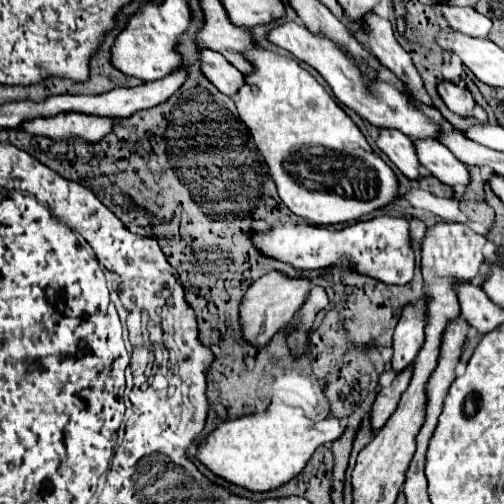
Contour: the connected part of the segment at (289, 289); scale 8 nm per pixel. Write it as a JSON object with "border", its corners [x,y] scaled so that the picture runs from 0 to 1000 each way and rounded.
{"border":[[[546,536],[502,560],[482,591],[482,611],[478,611],[478,643],[486,647],[486,675],[510,687],[530,683],[534,667],[542,667],[550,651],[565,647],[593,619],[593,611],[601,607],[605,591],[617,579],[617,567],[621,560],[613,552],[577,552]]]}

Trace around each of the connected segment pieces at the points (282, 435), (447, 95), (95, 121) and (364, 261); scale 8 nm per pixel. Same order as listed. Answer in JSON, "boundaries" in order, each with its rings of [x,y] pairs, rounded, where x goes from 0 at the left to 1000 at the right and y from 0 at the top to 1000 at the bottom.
{"boundaries":[[[[542,790],[526,821],[502,821],[442,837],[395,885],[391,909],[423,940],[446,948],[458,960],[486,964],[502,976],[530,976],[589,944],[605,929],[625,889],[677,869],[681,857],[685,845],[665,825],[649,825],[637,837],[617,837],[601,825],[597,810]]],[[[879,159],[879,163],[867,171],[867,179],[871,179],[871,190],[875,190],[875,198],[883,202],[883,210],[887,210],[891,218],[899,218],[903,226],[911,226],[911,230],[919,230],[919,234],[927,234],[927,230],[938,226],[942,198],[938,198],[938,190],[935,190],[935,183],[931,183],[927,175],[915,175],[915,171],[899,167],[899,163]]],[[[121,222],[97,234],[62,234],[42,242],[38,258],[65,266],[65,270],[93,270],[101,278],[137,278],[137,274],[161,274],[169,282],[196,282],[216,262],[224,262],[224,250],[236,242],[236,234],[224,230],[185,230],[165,222]]],[[[748,429],[736,437],[716,437],[677,460],[661,460],[641,448],[621,448],[605,437],[573,437],[542,448],[502,444],[502,460],[502,476],[526,508],[573,520],[581,532],[593,536],[649,532],[688,508],[708,540],[740,548],[764,563],[808,563],[819,552],[823,508],[812,488],[812,452],[804,433]]]]}

